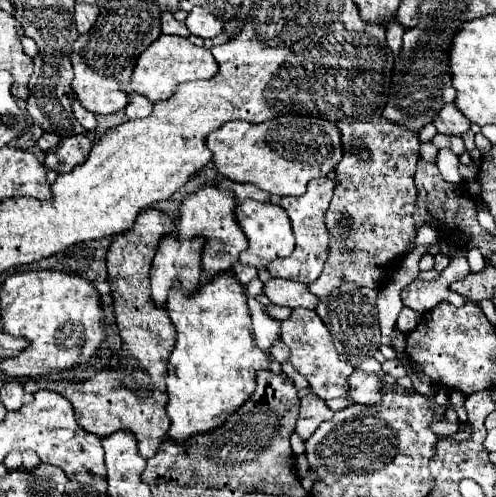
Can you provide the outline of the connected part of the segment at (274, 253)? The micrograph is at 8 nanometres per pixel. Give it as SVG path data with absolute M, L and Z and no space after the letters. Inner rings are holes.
M244 200L244 202L236 204L236 222L248 238L248 250L244 250L240 254L242 264L250 264L250 266L260 268L260 266L270 264L272 260L286 258L294 250L294 234L292 234L288 214L276 204L268 204L268 202L262 204L256 200Z

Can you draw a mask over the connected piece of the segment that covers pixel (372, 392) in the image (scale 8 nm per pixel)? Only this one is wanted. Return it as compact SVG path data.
M356 370L354 374L350 374L350 378L348 378L348 386L350 386L348 398L354 404L364 404L364 406L380 402L380 398L382 398L380 376L384 376L384 372L364 374L362 370Z

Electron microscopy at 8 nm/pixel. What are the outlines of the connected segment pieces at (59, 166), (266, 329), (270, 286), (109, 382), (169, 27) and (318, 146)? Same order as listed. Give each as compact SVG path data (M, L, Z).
M68 136L58 142L54 150L46 152L44 166L54 172L70 172L74 166L84 164L90 150L92 150L92 140L86 136Z
M252 296L248 298L248 308L250 308L250 316L252 316L252 324L254 324L254 338L256 338L256 346L264 352L270 350L270 346L280 338L280 320L274 320L266 314L264 306L260 302L256 302Z
M270 278L264 282L264 294L270 298L276 306L288 306L288 308L316 308L318 298L308 292L308 286L294 280L282 280L282 278Z
M142 210L134 226L112 238L106 252L106 268L110 294L114 298L114 312L118 334L124 342L124 348L112 358L110 366L94 374L84 382L64 382L64 380L28 380L28 392L52 390L70 400L76 412L76 422L100 438L114 434L116 430L130 430L138 438L138 448L144 458L156 454L158 446L164 442L170 418L166 414L166 364L168 356L176 344L176 330L170 322L170 316L156 308L150 300L150 264L158 250L158 242L164 236L174 234L174 220L160 210Z
M164 12L162 14L162 32L166 32L166 34L178 34L178 36L184 36L184 38L190 36L186 24L184 22L178 22L172 16L172 12Z
M280 116L262 124L232 120L232 122L226 122L222 128L210 132L206 138L206 146L210 148L212 162L222 176L230 178L232 182L254 184L260 190L266 190L268 194L278 194L278 196L302 196L310 180L328 176L328 172L334 170L342 158L338 128L332 122L326 122L314 116Z

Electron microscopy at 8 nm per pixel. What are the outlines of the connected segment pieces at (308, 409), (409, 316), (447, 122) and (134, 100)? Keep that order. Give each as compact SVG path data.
M308 394L300 400L300 416L298 416L298 424L296 424L296 432L302 440L308 440L310 434L316 432L316 428L324 422L332 418L332 410L326 406L326 402L322 398L318 398L316 394Z
M404 308L402 312L400 312L400 316L398 316L398 322L396 322L396 326L400 328L400 332L402 334L408 334L410 330L414 330L414 326L418 326L418 312L416 310L410 310L410 308Z
M452 104L442 106L442 110L434 116L434 126L440 134L456 134L456 136L470 130L470 122Z
M132 94L124 112L126 112L128 118L146 118L152 112L152 104L150 104L148 98L144 98L140 94Z

